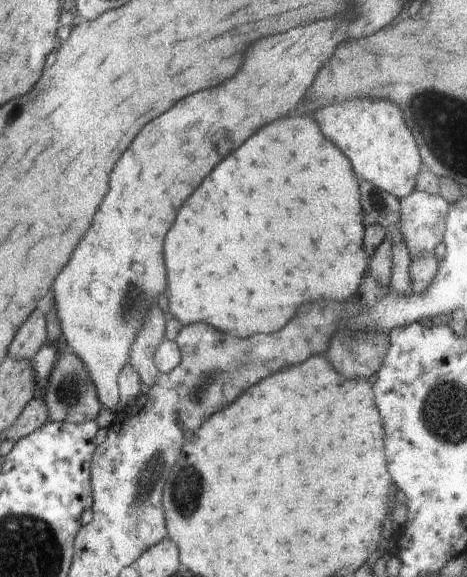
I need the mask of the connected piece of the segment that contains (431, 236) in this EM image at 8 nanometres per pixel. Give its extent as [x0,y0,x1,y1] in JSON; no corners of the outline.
[397,190,450,259]

